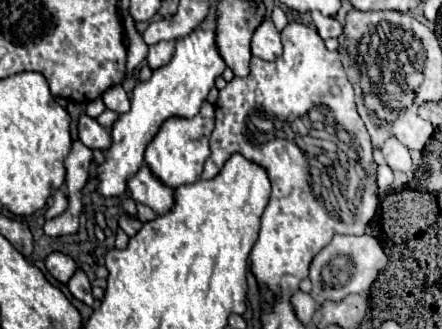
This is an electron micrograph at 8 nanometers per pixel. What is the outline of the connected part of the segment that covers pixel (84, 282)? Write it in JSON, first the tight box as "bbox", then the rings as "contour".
{"bbox":[68,268,94,306],"contour":[[[78,268],[78,270],[74,272],[74,276],[70,278],[70,282],[68,282],[68,290],[72,292],[74,298],[86,302],[88,306],[94,304],[94,298],[92,298],[92,292],[90,292],[90,280],[88,280],[88,276],[84,274],[82,268]]]}

